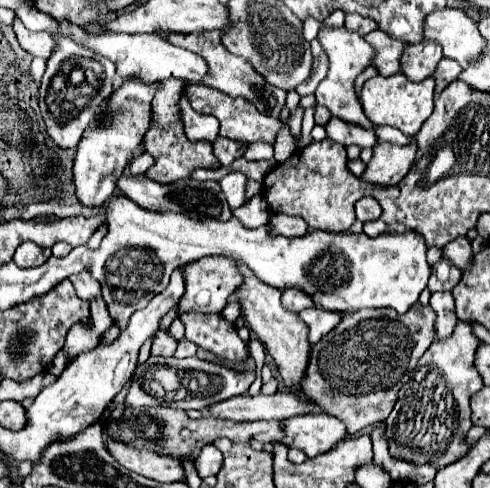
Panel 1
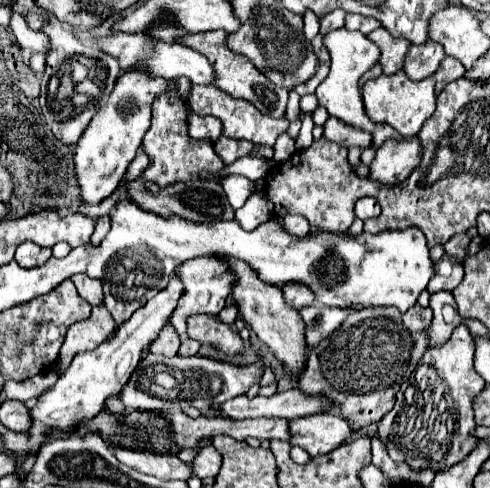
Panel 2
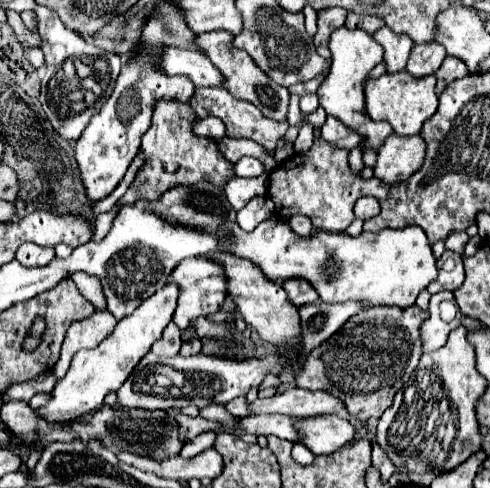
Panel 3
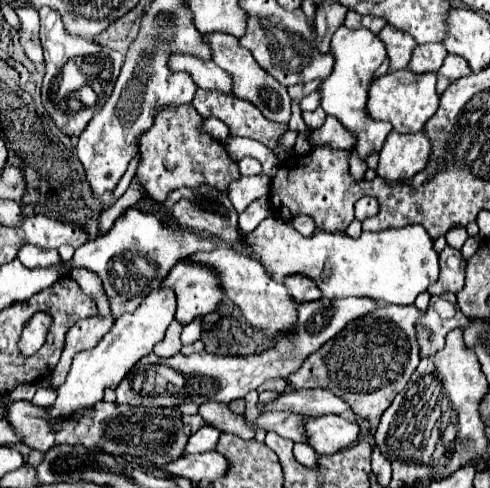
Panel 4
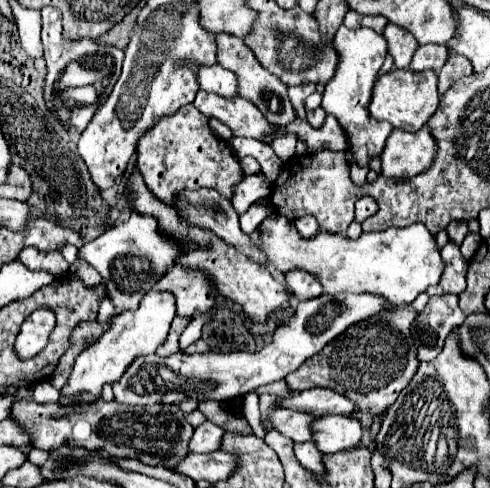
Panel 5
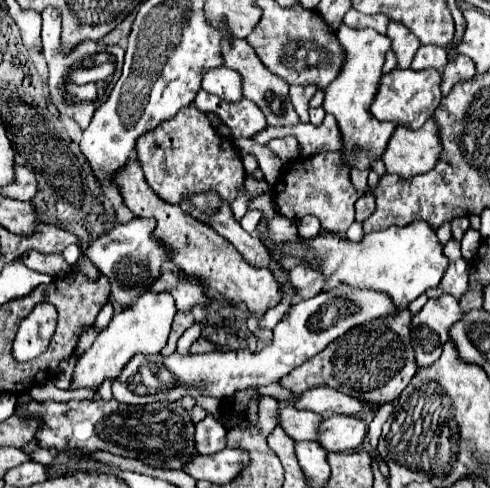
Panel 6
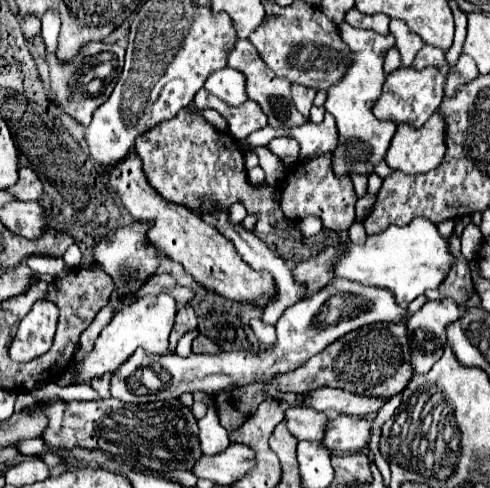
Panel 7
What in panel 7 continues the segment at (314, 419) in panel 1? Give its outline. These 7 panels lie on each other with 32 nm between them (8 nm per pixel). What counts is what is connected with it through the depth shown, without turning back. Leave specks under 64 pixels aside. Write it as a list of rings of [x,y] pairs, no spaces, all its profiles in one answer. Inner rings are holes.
[[[334,416],[324,436],[324,446],[338,452],[358,452],[370,444],[372,424],[360,416]]]

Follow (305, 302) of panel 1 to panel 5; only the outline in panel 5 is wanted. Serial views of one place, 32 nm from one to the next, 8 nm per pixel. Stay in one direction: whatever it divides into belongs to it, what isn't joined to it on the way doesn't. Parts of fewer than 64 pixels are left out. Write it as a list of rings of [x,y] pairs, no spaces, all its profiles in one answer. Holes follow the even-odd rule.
[[[290,270],[286,274],[286,286],[288,290],[298,298],[298,300],[308,300],[308,298],[316,298],[322,294],[322,284],[320,280],[306,270]]]

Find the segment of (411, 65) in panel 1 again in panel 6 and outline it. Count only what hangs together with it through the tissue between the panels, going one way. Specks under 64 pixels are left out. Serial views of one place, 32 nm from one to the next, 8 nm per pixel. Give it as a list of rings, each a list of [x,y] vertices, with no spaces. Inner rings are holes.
[[[422,46],[414,60],[412,60],[412,70],[424,70],[424,68],[436,68],[442,70],[448,64],[446,60],[446,48],[440,46]]]

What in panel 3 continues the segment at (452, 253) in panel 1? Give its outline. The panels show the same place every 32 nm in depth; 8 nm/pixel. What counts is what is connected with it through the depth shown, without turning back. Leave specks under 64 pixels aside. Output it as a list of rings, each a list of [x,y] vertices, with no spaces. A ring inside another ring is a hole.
[[[452,232],[445,241],[446,250],[454,250],[458,254],[462,254],[462,248],[464,244],[468,242],[468,234],[466,232]]]

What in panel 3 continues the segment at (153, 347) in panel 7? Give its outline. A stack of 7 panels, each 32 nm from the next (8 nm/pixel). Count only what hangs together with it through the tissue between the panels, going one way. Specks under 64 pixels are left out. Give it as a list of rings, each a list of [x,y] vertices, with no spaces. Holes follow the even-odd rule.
[[[166,284],[162,290],[146,298],[144,304],[136,308],[136,312],[118,320],[112,334],[108,334],[96,348],[76,352],[64,380],[60,380],[54,386],[52,400],[46,406],[38,408],[38,414],[48,422],[68,424],[70,420],[76,420],[100,408],[100,404],[104,402],[104,396],[120,388],[120,384],[130,376],[132,368],[140,362],[140,358],[146,356],[152,344],[162,338],[164,328],[172,322],[172,316],[176,310],[176,298],[178,298],[176,284]]]

